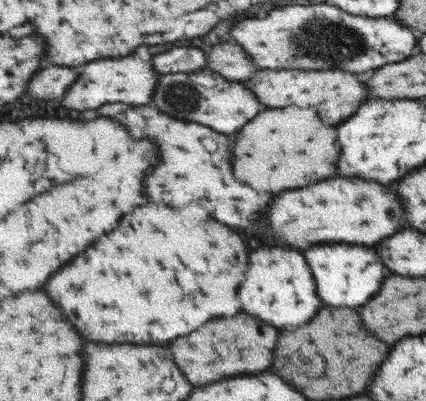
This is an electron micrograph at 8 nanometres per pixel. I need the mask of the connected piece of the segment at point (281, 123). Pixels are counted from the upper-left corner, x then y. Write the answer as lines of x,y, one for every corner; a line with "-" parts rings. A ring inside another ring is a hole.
314,107
268,108
252,122
234,134
234,172
240,182
250,184
254,190
264,188
274,194
282,190
294,190
310,186
332,176
338,176
338,158
340,142
334,124
326,120
324,114
318,114
-
260,184
260,186
256,186

